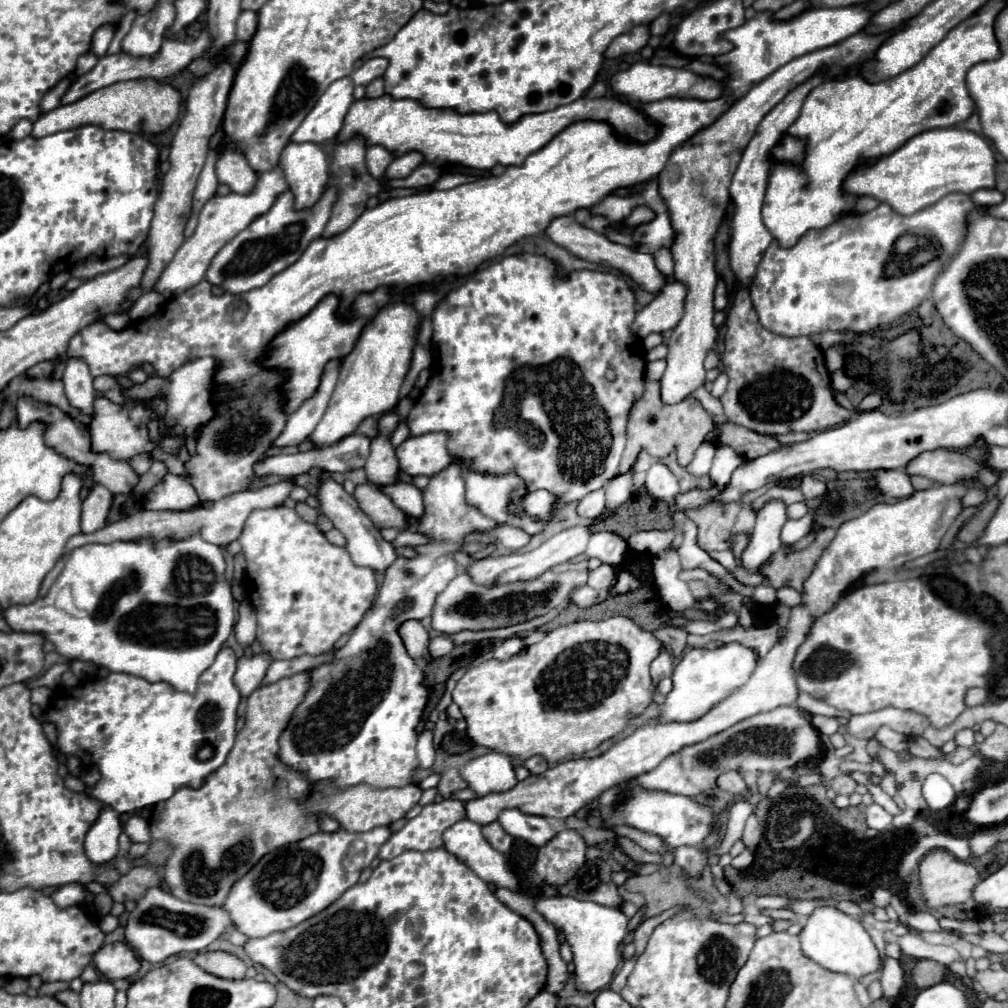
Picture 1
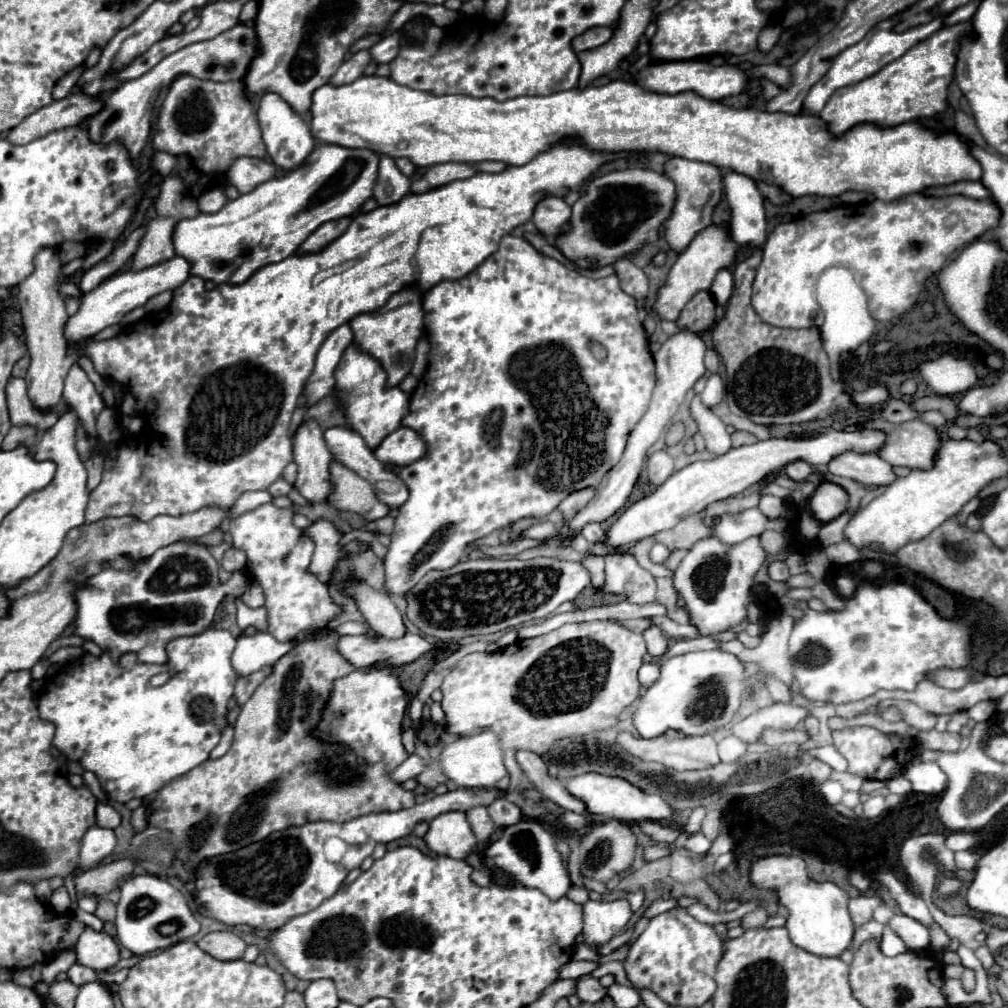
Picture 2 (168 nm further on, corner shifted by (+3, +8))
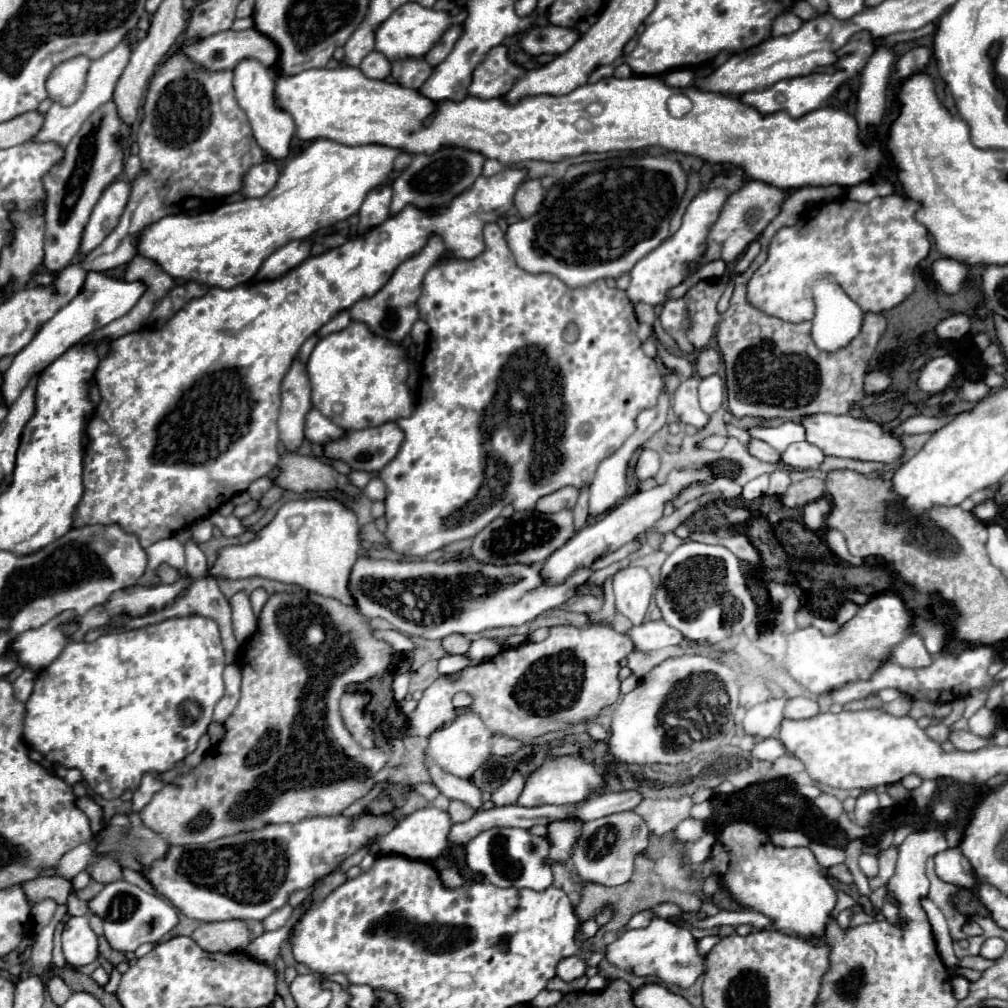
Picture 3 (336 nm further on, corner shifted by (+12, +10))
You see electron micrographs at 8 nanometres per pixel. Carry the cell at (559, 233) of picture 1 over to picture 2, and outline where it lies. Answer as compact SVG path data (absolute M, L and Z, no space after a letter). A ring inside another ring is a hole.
M545 196L533 214L533 224L539 228L541 234L549 238L561 236L565 228L569 228L569 206L559 196Z

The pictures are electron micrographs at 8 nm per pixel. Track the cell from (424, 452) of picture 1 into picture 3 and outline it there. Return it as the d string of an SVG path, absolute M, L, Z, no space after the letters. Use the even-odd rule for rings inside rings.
M382 424L376 428L364 428L364 430L346 430L344 438L338 438L336 442L326 442L322 446L324 456L330 460L340 460L348 464L352 470L364 470L364 472L380 472L398 452L402 444L404 432L394 424Z

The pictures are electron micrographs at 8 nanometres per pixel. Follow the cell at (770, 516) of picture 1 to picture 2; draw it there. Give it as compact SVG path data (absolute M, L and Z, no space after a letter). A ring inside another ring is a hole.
M715 536L699 540L685 560L677 566L673 586L685 600L685 608L691 614L691 622L705 636L715 636L729 628L739 626L747 618L747 604L751 596L753 576L765 562L767 554L763 550L761 538L753 536L741 544L729 546Z

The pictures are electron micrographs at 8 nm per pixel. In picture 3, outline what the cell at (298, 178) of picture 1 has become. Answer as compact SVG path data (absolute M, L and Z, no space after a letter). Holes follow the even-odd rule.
M244 58L244 62L238 62L234 72L234 94L236 94L236 102L240 104L240 108L246 112L250 126L252 126L252 134L256 138L256 142L260 144L260 148L270 156L270 158L284 158L290 152L290 140L294 136L294 120L288 112L280 110L276 106L276 98L274 98L274 78L272 72L256 62L256 58Z

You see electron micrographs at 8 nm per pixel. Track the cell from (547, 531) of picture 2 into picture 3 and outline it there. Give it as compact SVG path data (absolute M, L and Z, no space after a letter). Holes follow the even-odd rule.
M538 510L514 512L510 518L498 516L480 534L472 538L470 554L484 564L508 566L508 564L542 564L554 550L564 546L572 534L576 534L572 510L560 510L556 514L542 514Z

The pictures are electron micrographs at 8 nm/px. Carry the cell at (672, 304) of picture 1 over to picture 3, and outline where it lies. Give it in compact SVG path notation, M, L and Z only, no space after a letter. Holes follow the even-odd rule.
M750 180L744 188L740 188L736 194L732 194L722 208L720 218L716 220L716 224L712 226L712 230L708 234L706 256L702 256L694 264L694 268L708 264L712 260L718 260L718 258L722 258L724 262L736 260L748 248L748 244L762 234L762 230L768 226L768 222L772 222L776 218L786 194L788 194L788 190L770 186L770 184L760 182L760 180Z

